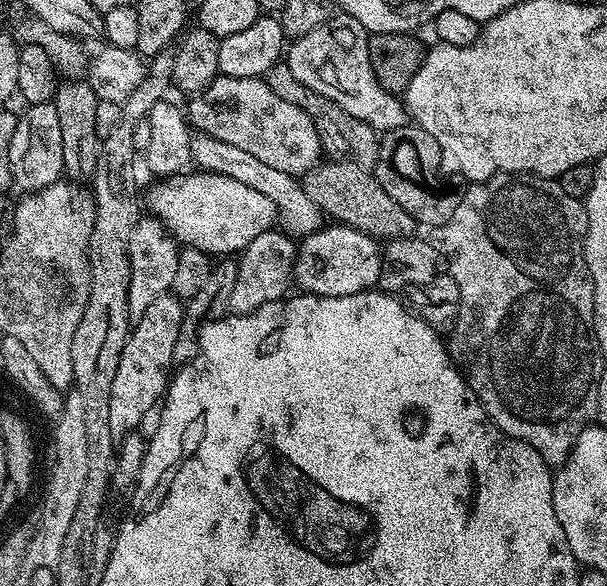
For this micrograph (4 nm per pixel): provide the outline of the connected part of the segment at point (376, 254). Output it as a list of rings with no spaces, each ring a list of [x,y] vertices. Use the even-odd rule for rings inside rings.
[[[330,226],[325,229],[326,236],[330,240],[318,240],[314,238],[309,241],[310,252],[299,251],[298,259],[294,266],[293,283],[298,284],[302,290],[317,290],[327,296],[351,296],[357,292],[373,289],[378,284],[382,273],[383,249],[379,241],[374,237],[364,234],[355,228],[345,226]],[[331,252],[334,260],[329,256]],[[326,272],[334,272],[329,276]]]

